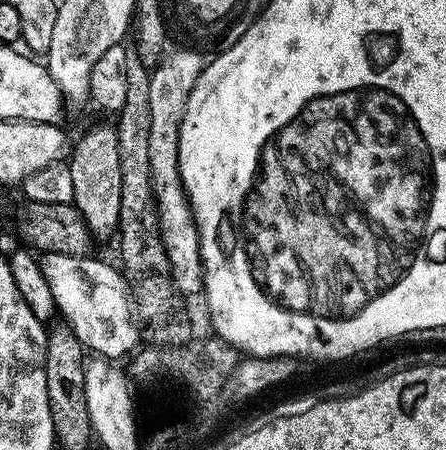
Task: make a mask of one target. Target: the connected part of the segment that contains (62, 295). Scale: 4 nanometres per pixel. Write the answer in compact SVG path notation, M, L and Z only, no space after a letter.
M56 252L42 253L45 282L49 282L49 290L53 290L58 315L71 325L73 334L77 334L84 349L96 357L119 362L122 356L130 357L141 344L141 332L133 315L131 289L114 263L106 264L93 257L91 254L70 256Z

